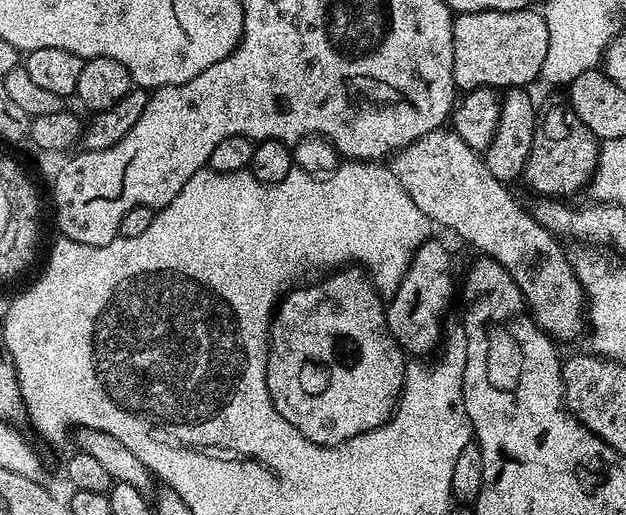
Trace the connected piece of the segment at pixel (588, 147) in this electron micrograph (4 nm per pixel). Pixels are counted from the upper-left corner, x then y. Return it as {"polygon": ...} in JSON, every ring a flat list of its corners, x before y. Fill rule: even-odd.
{"polygon":[[559,98,552,104,538,109,535,122,535,133,532,138,532,149,529,150,528,160,524,164,522,183,532,188,531,192,556,198,569,198,574,192,588,187,595,169,599,167,600,141,595,135,573,114,566,99]]}

